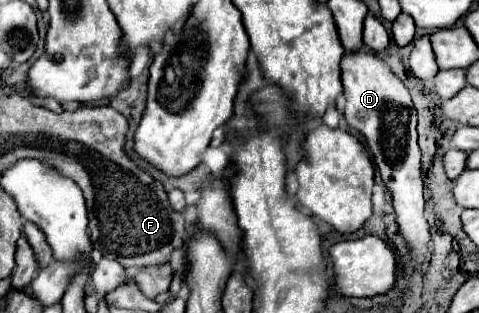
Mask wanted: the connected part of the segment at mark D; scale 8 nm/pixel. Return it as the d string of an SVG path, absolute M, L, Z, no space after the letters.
M362 46L360 50L348 50L340 62L340 68L346 98L346 122L366 138L366 144L380 170L380 176L392 194L400 234L414 252L416 262L426 264L430 256L430 232L428 222L422 216L424 184L420 174L420 148L416 144L416 108L412 104L410 92L396 78L390 66L384 60L380 60L368 46Z

